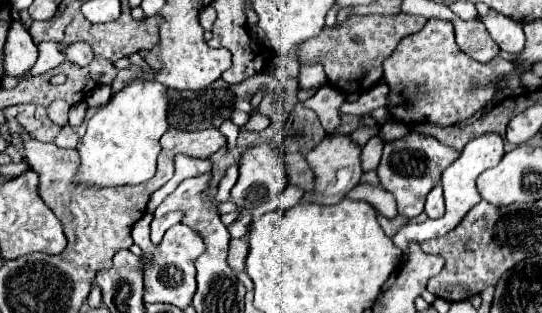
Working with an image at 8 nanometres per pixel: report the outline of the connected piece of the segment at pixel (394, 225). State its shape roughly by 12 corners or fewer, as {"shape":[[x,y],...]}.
{"shape":[[379,214],[379,222],[389,238],[393,238],[405,224],[405,216],[397,216],[395,220]]}

